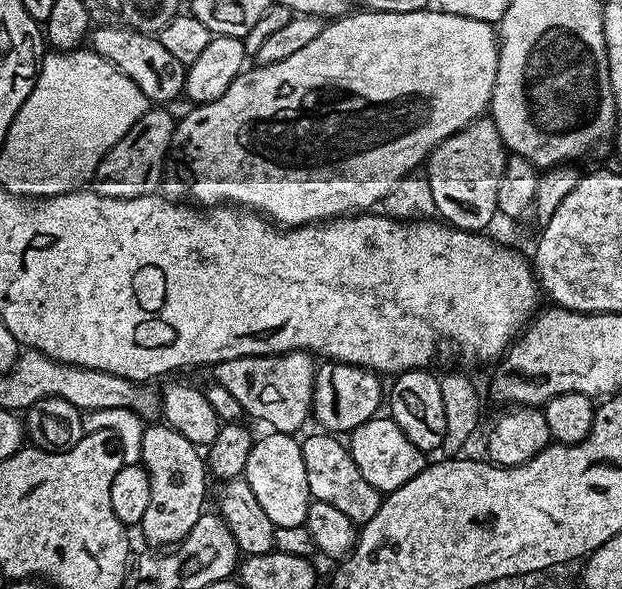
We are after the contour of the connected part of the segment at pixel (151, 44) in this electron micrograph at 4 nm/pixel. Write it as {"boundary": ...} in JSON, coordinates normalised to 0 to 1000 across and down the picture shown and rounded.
{"boundary":[[[156,42],[145,58],[145,81],[158,95],[164,95],[183,115],[190,115],[225,154],[238,165],[244,177],[277,177],[296,158],[297,107],[288,105],[267,81],[260,81],[256,63],[209,51],[203,44]]]}

